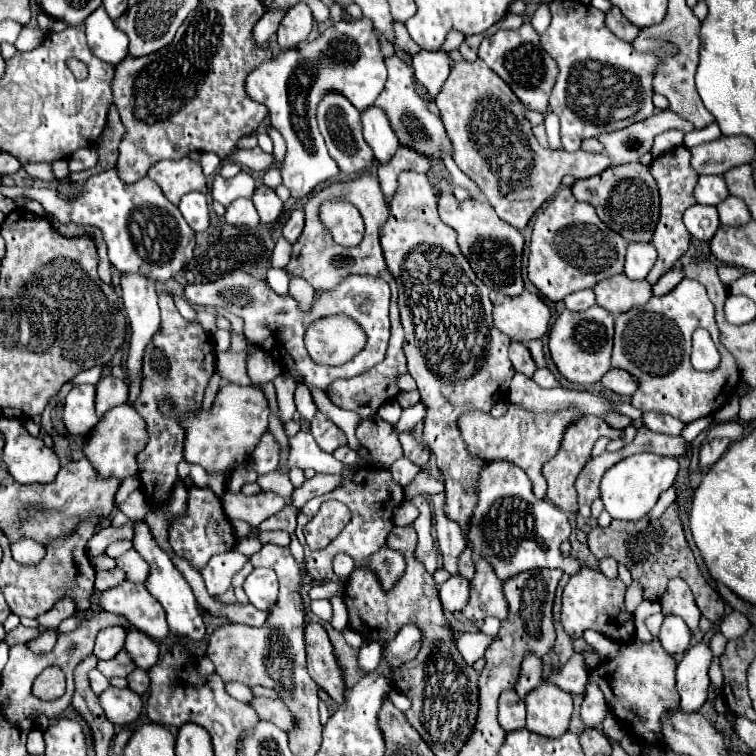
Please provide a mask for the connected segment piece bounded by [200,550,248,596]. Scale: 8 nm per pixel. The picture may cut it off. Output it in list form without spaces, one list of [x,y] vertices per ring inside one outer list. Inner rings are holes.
[[[228,550],[222,554],[216,554],[210,558],[210,562],[200,570],[200,574],[204,576],[204,582],[208,593],[212,596],[220,596],[230,588],[232,576],[248,562],[246,556]]]

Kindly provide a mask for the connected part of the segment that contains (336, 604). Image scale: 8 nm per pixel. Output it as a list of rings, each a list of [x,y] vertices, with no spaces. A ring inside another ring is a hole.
[[[332,596],[330,602],[332,602],[332,608],[334,608],[334,614],[332,614],[332,618],[330,618],[330,624],[332,624],[334,630],[342,632],[342,630],[346,630],[346,626],[348,626],[348,614],[346,614],[346,610],[344,610],[344,600],[338,598],[338,596]]]

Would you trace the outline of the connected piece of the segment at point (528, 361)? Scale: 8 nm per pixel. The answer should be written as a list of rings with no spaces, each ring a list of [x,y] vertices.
[[[512,342],[508,352],[510,352],[510,360],[512,360],[516,372],[522,372],[526,376],[532,376],[536,372],[536,364],[534,364],[528,348],[522,342]]]

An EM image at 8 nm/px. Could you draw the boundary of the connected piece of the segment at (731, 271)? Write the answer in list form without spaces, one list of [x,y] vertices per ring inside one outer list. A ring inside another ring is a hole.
[[[720,264],[718,266],[718,276],[720,276],[720,280],[722,280],[722,284],[730,284],[730,282],[734,282],[736,278],[740,278],[742,276],[742,270],[740,268],[732,268],[732,266],[726,266],[726,264]]]

